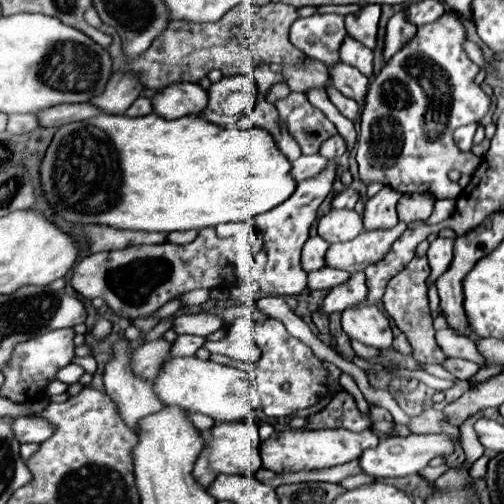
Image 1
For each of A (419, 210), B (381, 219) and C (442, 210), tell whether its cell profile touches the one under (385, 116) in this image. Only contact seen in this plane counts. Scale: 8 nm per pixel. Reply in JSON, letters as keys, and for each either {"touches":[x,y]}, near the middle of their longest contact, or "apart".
{"A":{"touches":[420,193]},"B":{"touches":[393,189]},"C":{"touches":[446,198]}}

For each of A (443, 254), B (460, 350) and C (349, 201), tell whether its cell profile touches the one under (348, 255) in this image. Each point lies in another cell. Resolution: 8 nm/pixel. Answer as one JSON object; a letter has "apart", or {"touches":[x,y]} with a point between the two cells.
{"A":"apart","B":"apart","C":"apart"}

